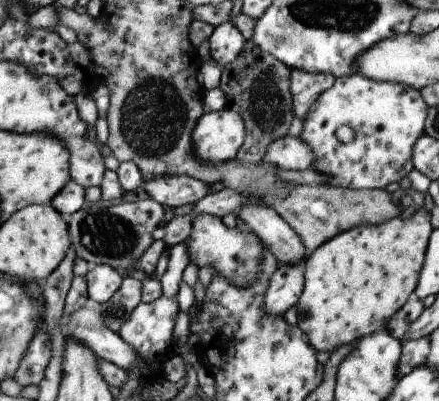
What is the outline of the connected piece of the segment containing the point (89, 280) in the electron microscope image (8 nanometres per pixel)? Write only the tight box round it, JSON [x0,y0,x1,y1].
[84,264,123,304]

